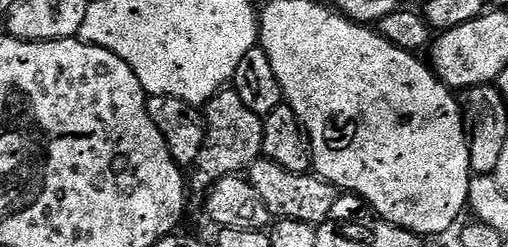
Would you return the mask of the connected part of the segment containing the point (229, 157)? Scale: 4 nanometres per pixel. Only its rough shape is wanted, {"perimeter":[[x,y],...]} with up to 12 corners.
{"perimeter":[[235,88],[203,107],[204,150],[190,186],[204,192],[264,154],[264,118]]}

